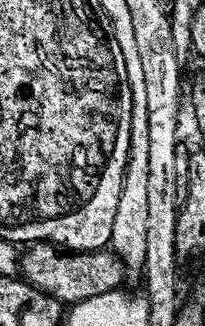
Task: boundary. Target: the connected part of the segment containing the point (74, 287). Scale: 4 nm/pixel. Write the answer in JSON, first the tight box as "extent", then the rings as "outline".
{"extent":[19,242,125,304],"outline":[[[35,242],[24,250],[25,254],[23,252],[19,258],[22,279],[62,304],[82,302],[91,296],[118,289],[123,284],[125,265],[112,251],[66,251],[50,242]]]}

